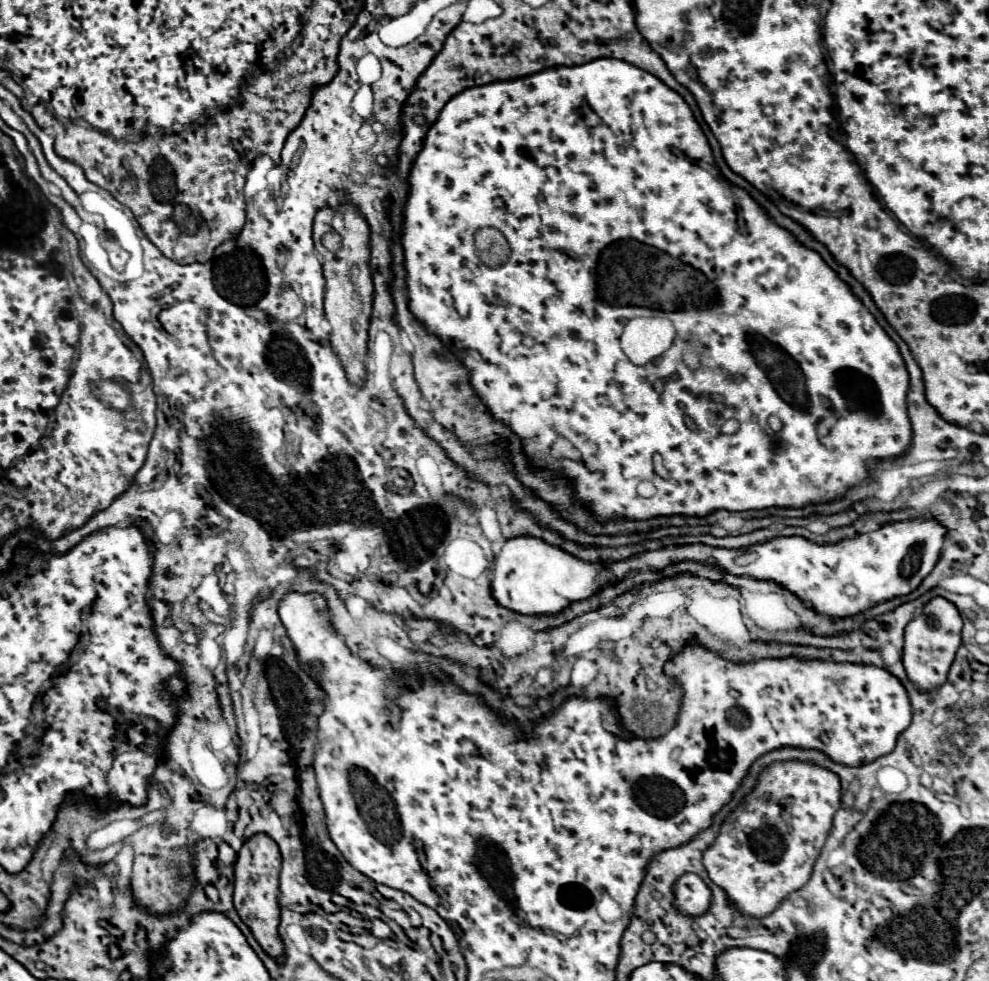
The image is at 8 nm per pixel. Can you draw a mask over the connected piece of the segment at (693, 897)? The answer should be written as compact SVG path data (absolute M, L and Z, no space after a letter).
M695 873L681 875L673 885L673 903L679 913L687 917L699 917L709 911L711 889Z

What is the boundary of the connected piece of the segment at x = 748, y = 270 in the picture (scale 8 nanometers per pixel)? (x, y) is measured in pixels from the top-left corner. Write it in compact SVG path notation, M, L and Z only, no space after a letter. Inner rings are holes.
M595 59L595 61L589 61L585 65L575 65L575 67L551 67L551 69L545 69L545 71L539 71L539 73L533 73L533 75L527 75L527 77L521 77L521 79L511 79L511 81L497 81L497 83L489 83L489 85L481 85L481 87L471 87L471 89L465 89L463 93L455 95L439 113L439 119L433 123L433 127L429 129L427 137L425 137L425 145L423 149L419 151L415 163L413 163L413 169L411 169L411 175L409 175L409 185L411 185L411 191L409 191L409 199L407 199L407 205L405 205L405 235L403 235L403 247L405 247L405 267L407 267L407 291L409 291L409 309L413 311L413 315L417 319L421 319L421 323L425 323L425 327L429 327L429 331L433 331L435 335L441 335L441 339L445 339L445 343L449 343L453 349L457 351L477 351L481 355L483 361L463 361L469 371L473 371L473 387L477 387L477 395L481 395L481 399L487 403L487 407L493 411L493 415L507 423L521 439L523 439L523 447L527 451L527 455L531 457L531 461L539 467L547 467L551 471L557 471L569 479L573 479L575 483L575 495L581 503L585 503L587 507L591 507L591 511L601 519L611 519L611 517L627 517L627 519L649 519L653 515L673 515L673 513L681 513L681 515L709 515L713 511L717 511L717 507L729 507L729 511L747 511L747 509L765 509L765 507L803 507L807 503L821 503L821 501L827 501L827 499L835 499L835 497L841 497L845 493L845 489L853 487L853 485L859 485L861 481L867 479L867 461L871 459L895 459L897 455L901 455L901 451L905 451L905 447L909 447L909 417L905 415L905 391L909 389L909 375L905 371L905 363L899 355L899 349L895 345L895 341L883 331L883 327L877 323L877 319L871 315L871 311L861 303L861 299L851 291L851 287L823 261L823 257L801 245L787 229L779 227L771 217L769 213L741 187L737 185L731 185L725 181L725 177L721 177L717 165L715 165L715 159L711 155L711 147L707 143L707 137L705 133L701 131L697 119L693 117L693 111L689 109L689 105L685 103L685 99L669 89L661 79L657 79L655 75L631 65L631 63L625 63L625 61L619 61L619 59ZM481 227L495 227L499 229L505 239L509 241L509 247L511 247L511 255L509 259L495 267L491 271L491 267L487 267L479 257L477 257L477 251L475 251L475 245L473 245L473 233ZM665 297L673 297L673 299L679 299L681 303L687 299L689 301L689 307L679 307L681 311L675 311L675 313L667 313L667 309L671 309L669 305L665 305ZM699 303L719 303L719 305L713 305L713 307L701 307ZM633 317L667 317L675 323L675 329L677 329L677 341L683 343L681 339L687 339L689 333L695 333L701 337L701 347L703 347L703 355L705 357L711 357L711 359L717 359L722 361L722 367L717 367L715 361L711 363L703 363L699 369L695 371L685 371L681 373L679 377L673 377L667 381L667 389L663 387L663 391L659 391L659 385L653 387L653 383L659 383L659 377L655 375L655 371L651 369L651 365L647 367L637 367L633 365L631 361L627 361L627 355L623 353L623 349L619 347L619 337L623 333L623 327L629 319ZM769 415L777 415L783 423L783 429L779 433L775 433L769 423L767 423L767 417ZM685 417L693 419L693 423L697 425L697 431L691 431L687 425L685 425ZM735 417L739 423L741 423L741 429L733 435L725 435L721 433L721 425L723 421ZM835 417L835 423L831 427L821 427L821 421L825 419L831 419ZM557 439L567 439L567 441L573 441L573 445L583 453L583 463L577 463L577 461L571 461L571 459L557 459L557 461L551 461L553 457L551 455L551 449L555 445ZM655 453L661 453L663 457L663 463L667 467L667 471L671 473L671 479L675 481L665 481L661 479L655 469L653 469L653 455ZM641 481L651 481L655 483L655 489L657 493L653 497L641 497L637 487Z

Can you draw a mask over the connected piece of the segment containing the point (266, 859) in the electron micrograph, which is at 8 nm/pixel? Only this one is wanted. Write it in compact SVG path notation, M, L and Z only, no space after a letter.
M257 833L257 835L249 837L243 843L243 847L239 849L237 861L235 861L233 903L235 903L239 917L253 931L253 935L261 943L261 947L271 957L283 961L283 941L277 933L277 927L279 927L279 903L277 903L279 869L281 869L281 853L279 853L277 843L265 833Z

